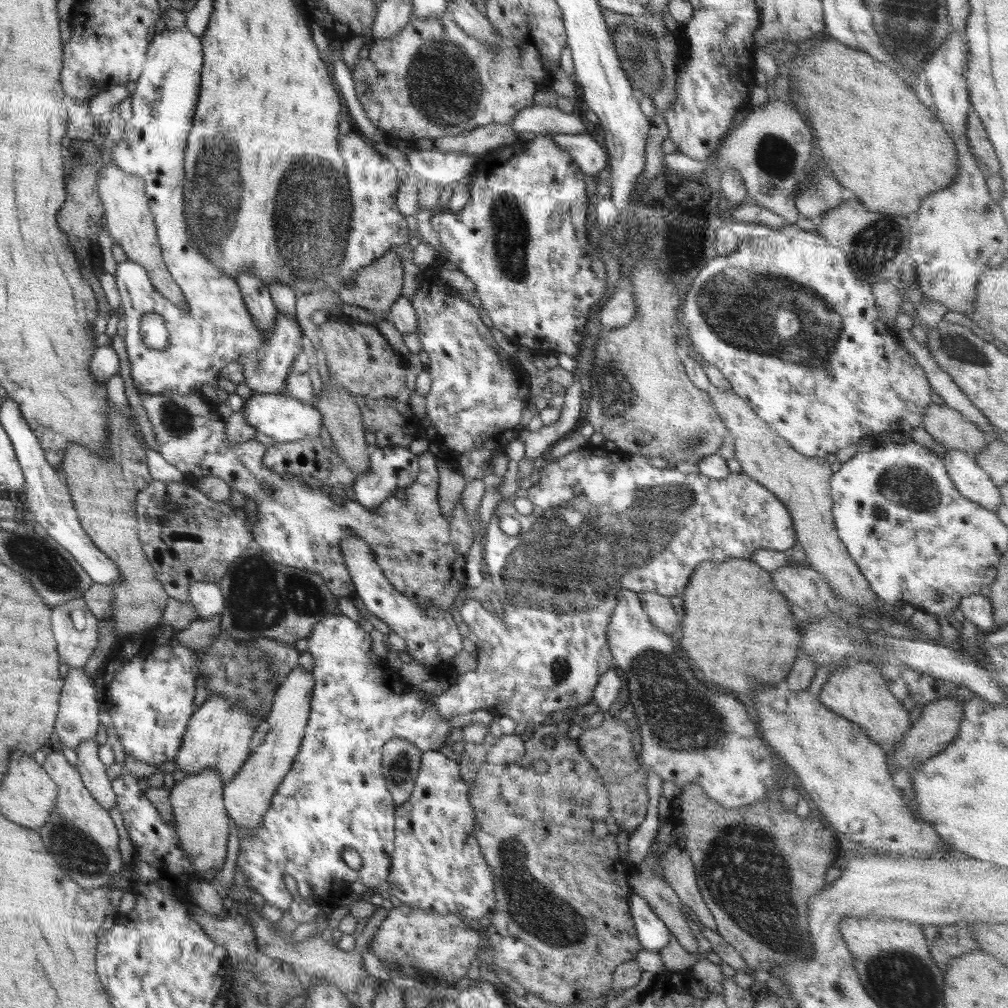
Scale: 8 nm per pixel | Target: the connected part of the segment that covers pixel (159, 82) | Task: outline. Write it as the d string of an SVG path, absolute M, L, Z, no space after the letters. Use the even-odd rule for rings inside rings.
M185 26L178 29L166 29L157 33L154 42L150 43L149 56L145 63L145 71L136 79L136 90L131 94L132 116L125 121L123 137L111 149L112 165L117 165L124 173L141 177L145 182L145 193L148 196L148 204L153 212L157 238L160 242L163 260L180 290L185 297L188 310L177 308L170 300L163 298L152 286L146 270L138 263L128 260L117 263L114 278L122 297L120 315L126 322L126 335L124 336L126 352L130 362L130 373L134 385L139 391L148 393L170 393L176 391L181 395L191 393L204 383L213 383L220 370L228 366L233 360L241 360L243 365L244 383L254 393L286 393L286 377L288 371L296 359L296 355L302 351L302 331L295 318L284 316L276 312L274 330L266 336L258 334L254 320L250 312L245 308L236 279L230 278L210 263L206 256L189 240L186 231L186 216L182 203L182 192L185 171L183 168L184 155L193 116L198 104L198 93L203 67L203 48L201 39L192 34ZM146 313L160 314L166 321L168 329L168 346L164 350L148 348L142 340L140 321Z

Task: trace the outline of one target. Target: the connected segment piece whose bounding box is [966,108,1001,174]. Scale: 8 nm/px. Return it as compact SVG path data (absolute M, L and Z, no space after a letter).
M972 108L968 113L966 136L970 146L972 146L972 150L974 150L974 154L978 156L977 160L985 165L989 174L998 174L1001 171L1001 167L998 163L996 150L988 138L980 116Z

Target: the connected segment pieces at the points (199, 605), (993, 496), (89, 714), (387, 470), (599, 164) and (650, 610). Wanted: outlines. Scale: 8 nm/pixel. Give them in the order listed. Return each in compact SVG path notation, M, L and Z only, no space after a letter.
M197 582L188 587L188 596L192 602L198 618L208 619L214 615L222 614L227 607L227 600L222 596L222 590L216 583Z
M952 450L946 452L942 462L956 490L962 496L996 513L998 506L1003 503L1003 496L997 484L977 465L974 458L964 451Z
M83 668L69 670L66 676L66 692L62 692L62 716L58 716L55 734L64 746L76 750L86 739L96 738L98 702L92 678Z
M406 447L372 448L370 470L364 476L358 477L352 485L354 494L356 494L354 501L374 511L380 503L392 496L396 488L404 488L412 484L419 470L419 456L412 454Z
M555 134L555 143L564 149L585 176L595 176L603 169L608 169L608 157L605 148L591 134Z
M644 591L638 593L638 598L641 600L644 612L656 628L668 635L678 628L680 618L678 618L669 597L654 591Z

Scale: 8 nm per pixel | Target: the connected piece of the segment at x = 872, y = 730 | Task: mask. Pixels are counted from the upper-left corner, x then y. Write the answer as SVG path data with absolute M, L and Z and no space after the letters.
M858 662L858 664L853 664L850 667L834 672L828 677L829 679L824 684L818 697L819 702L837 716L845 720L850 720L850 722L864 728L872 741L883 746L888 746L893 743L898 743L902 739L903 734L910 730L909 711L890 692L887 683L881 675L881 671L873 662Z

